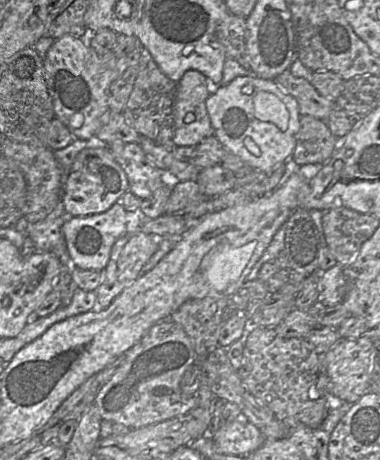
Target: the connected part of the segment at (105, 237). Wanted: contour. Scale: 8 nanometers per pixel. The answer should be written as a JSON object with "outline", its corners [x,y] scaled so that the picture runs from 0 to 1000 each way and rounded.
{"outline":[[[311,437],[271,463],[189,472],[174,480],[163,491],[163,507],[192,580],[271,589],[287,567],[303,526],[337,509],[334,485],[339,478],[342,467]]]}

